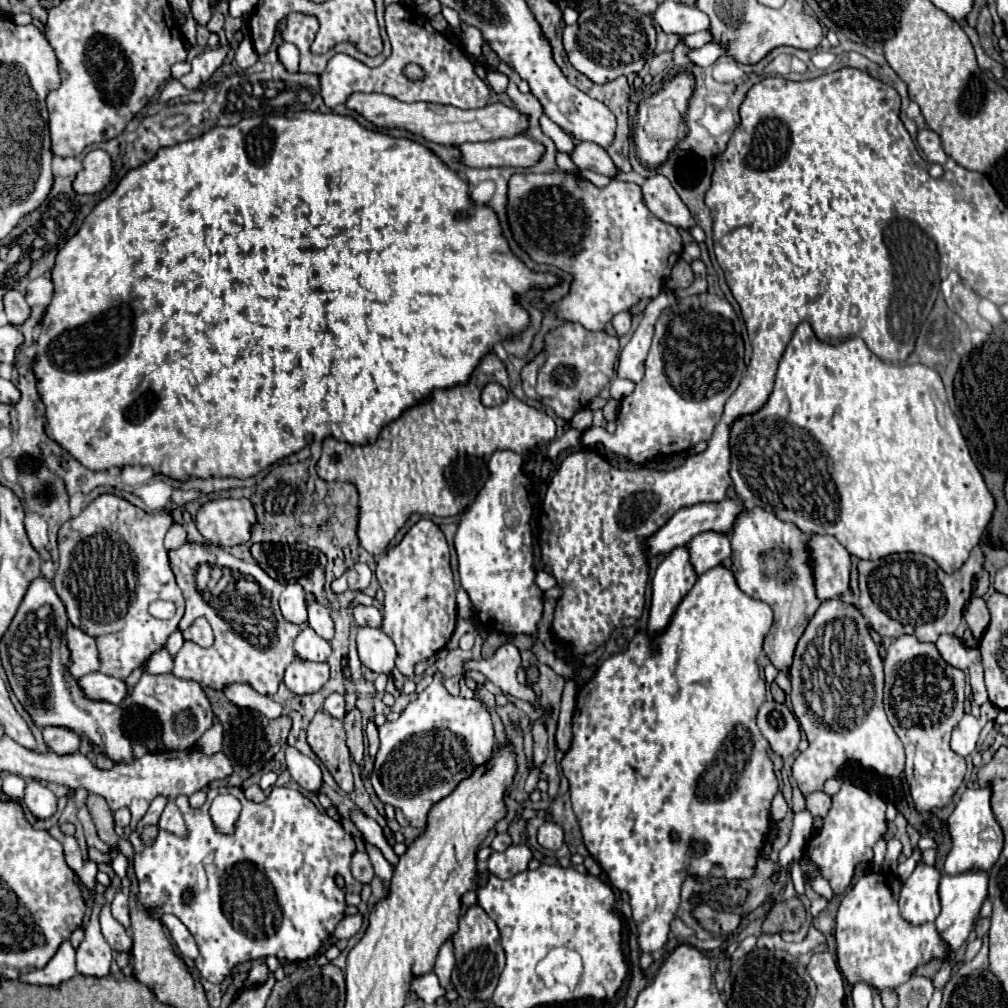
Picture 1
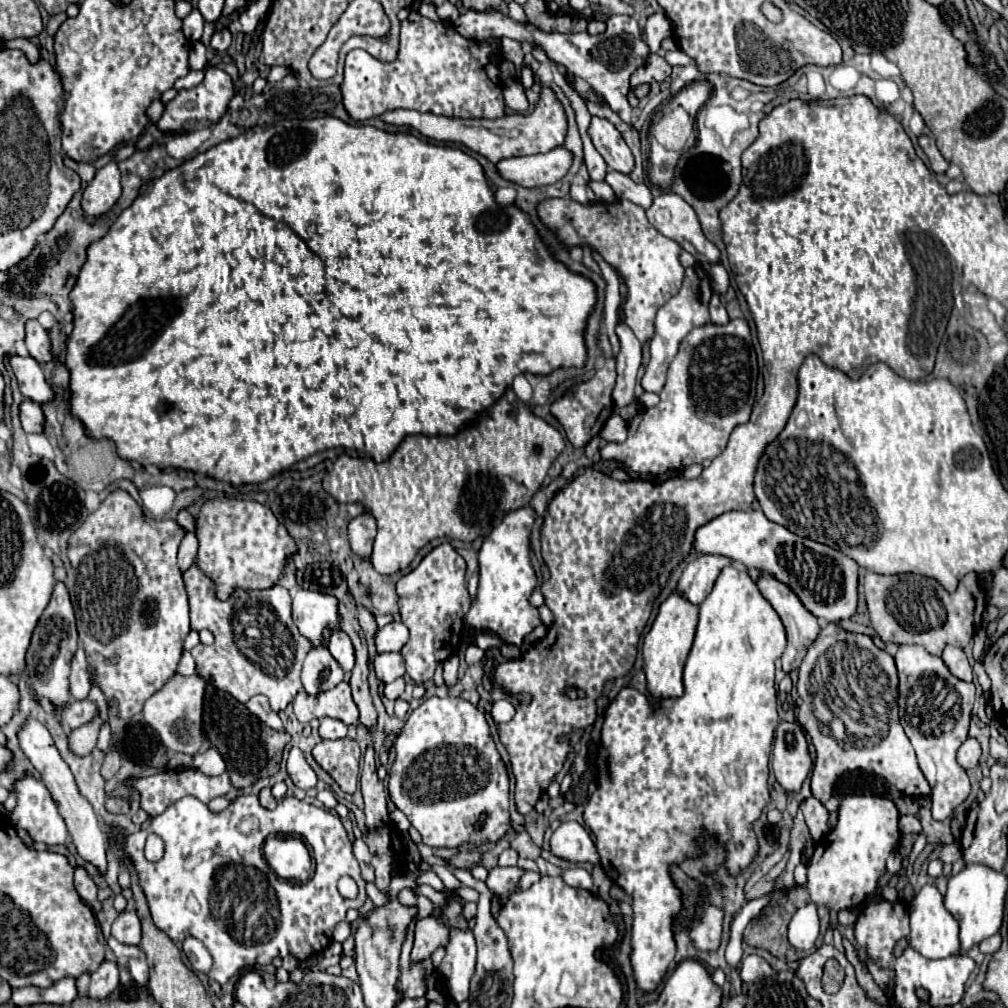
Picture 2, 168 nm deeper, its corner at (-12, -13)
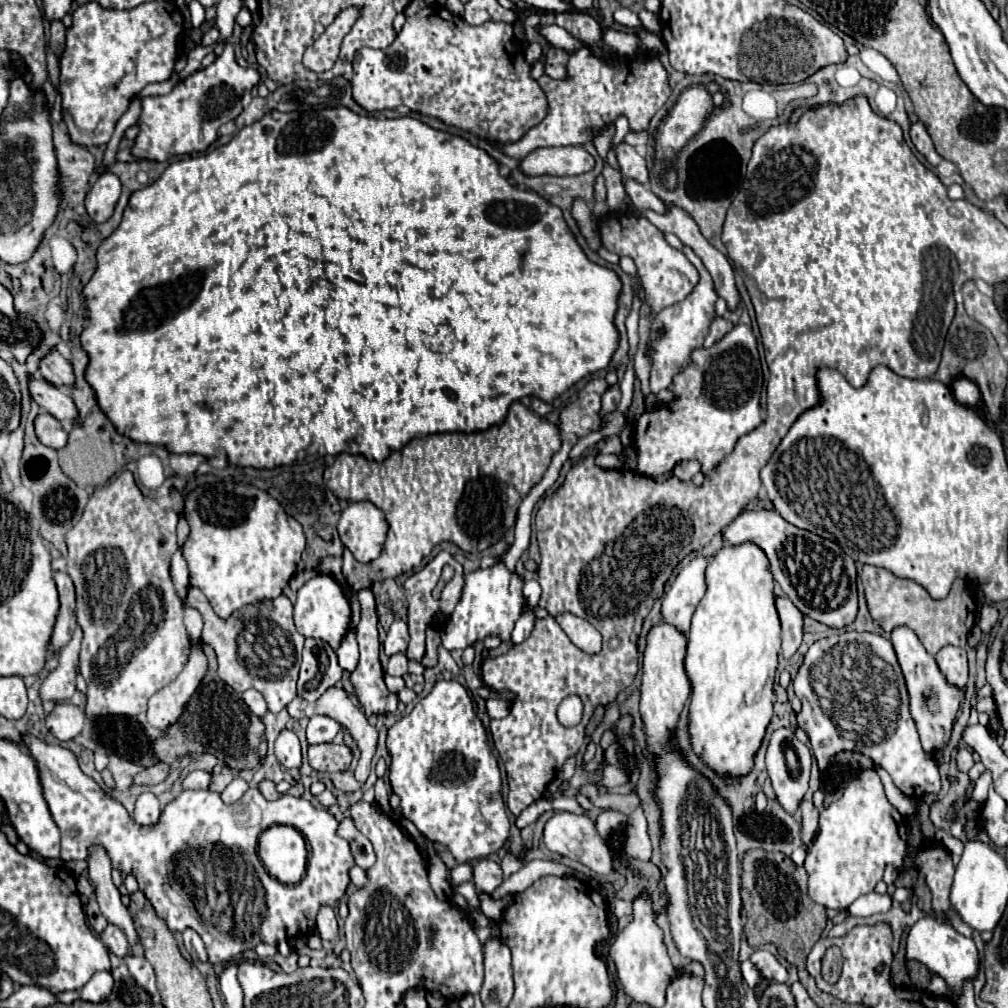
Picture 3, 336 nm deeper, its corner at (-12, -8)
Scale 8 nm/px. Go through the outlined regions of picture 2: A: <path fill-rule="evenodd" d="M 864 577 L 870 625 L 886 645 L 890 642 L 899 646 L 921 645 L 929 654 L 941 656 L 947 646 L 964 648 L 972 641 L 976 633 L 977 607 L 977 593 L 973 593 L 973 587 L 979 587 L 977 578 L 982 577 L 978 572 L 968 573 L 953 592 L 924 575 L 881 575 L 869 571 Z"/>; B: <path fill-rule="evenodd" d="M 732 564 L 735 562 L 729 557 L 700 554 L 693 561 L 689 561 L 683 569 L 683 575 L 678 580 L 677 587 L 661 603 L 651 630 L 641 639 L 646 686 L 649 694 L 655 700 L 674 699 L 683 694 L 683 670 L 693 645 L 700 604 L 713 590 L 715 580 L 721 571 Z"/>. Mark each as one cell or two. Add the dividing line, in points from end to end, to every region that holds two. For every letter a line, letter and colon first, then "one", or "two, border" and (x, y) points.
A: one
B: two, border (676, 587), (688, 600), (699, 606)

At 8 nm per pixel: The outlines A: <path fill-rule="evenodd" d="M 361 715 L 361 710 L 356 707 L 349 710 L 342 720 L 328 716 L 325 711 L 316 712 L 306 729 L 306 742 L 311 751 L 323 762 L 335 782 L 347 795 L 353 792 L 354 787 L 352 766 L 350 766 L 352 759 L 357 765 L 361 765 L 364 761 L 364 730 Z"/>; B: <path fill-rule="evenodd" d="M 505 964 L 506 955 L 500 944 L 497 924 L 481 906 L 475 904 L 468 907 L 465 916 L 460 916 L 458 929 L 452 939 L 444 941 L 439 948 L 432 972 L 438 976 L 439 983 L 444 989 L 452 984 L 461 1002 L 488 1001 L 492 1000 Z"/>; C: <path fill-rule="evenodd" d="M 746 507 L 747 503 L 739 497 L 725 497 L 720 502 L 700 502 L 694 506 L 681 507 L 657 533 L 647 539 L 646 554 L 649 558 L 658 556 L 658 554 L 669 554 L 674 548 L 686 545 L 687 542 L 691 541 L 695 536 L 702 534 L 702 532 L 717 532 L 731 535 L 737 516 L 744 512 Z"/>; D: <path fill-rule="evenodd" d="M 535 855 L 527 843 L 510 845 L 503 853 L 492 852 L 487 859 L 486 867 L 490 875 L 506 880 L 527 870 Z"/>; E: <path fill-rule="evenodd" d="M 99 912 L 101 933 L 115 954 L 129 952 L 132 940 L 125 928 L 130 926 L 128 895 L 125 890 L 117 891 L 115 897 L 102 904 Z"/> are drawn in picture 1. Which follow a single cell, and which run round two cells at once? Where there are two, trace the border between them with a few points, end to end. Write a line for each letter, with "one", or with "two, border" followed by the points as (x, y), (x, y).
A: two, border (342, 720), (345, 743), (352, 758)
B: two, border (452, 939), (455, 961), (451, 971), (451, 983)
C: one
D: one
E: two, border (109, 901), (111, 915), (124, 928)

